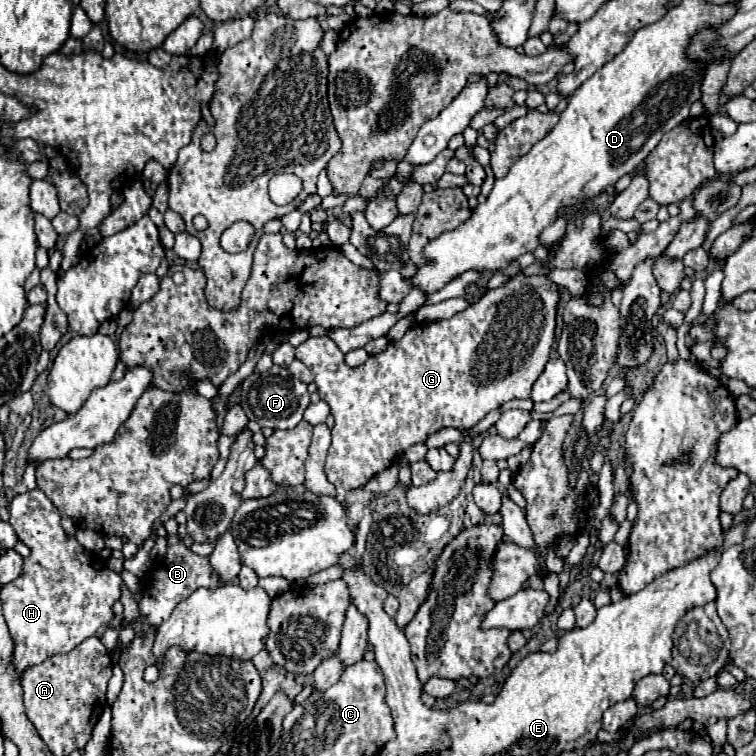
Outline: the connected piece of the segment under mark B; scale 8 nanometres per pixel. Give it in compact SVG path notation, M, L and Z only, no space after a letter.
M166 536L168 548L166 554L162 556L160 562L156 562L154 568L150 568L150 572L146 576L140 578L140 594L142 598L138 600L138 610L140 610L140 618L138 622L142 626L160 626L164 624L172 610L176 608L178 602L182 602L184 598L188 598L194 590L198 588L220 588L224 586L224 580L220 580L220 576L214 572L212 564L210 564L210 556L198 556L194 554L188 546L184 546L180 536Z

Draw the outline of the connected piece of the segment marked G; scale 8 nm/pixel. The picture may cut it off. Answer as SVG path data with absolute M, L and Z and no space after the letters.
M516 274L502 288L486 292L476 304L454 314L448 320L438 320L422 326L412 326L402 340L392 342L384 352L370 356L362 366L350 368L342 352L328 336L308 338L296 348L296 358L304 362L316 376L320 398L330 406L334 416L332 444L326 456L326 478L344 488L362 488L372 476L386 470L396 454L404 448L424 442L430 432L442 428L472 428L490 410L512 398L528 398L532 384L544 370L554 344L558 288L546 276Z

